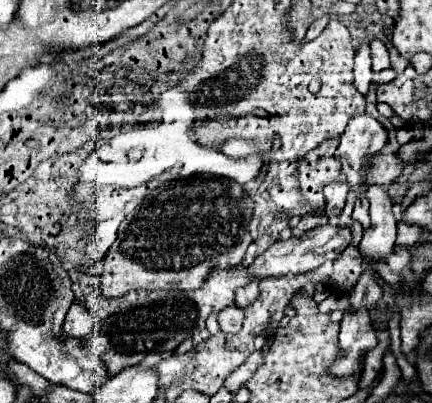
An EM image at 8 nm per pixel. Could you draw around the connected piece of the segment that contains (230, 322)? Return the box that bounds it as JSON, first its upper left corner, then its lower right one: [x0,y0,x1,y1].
[217,304,245,332]

